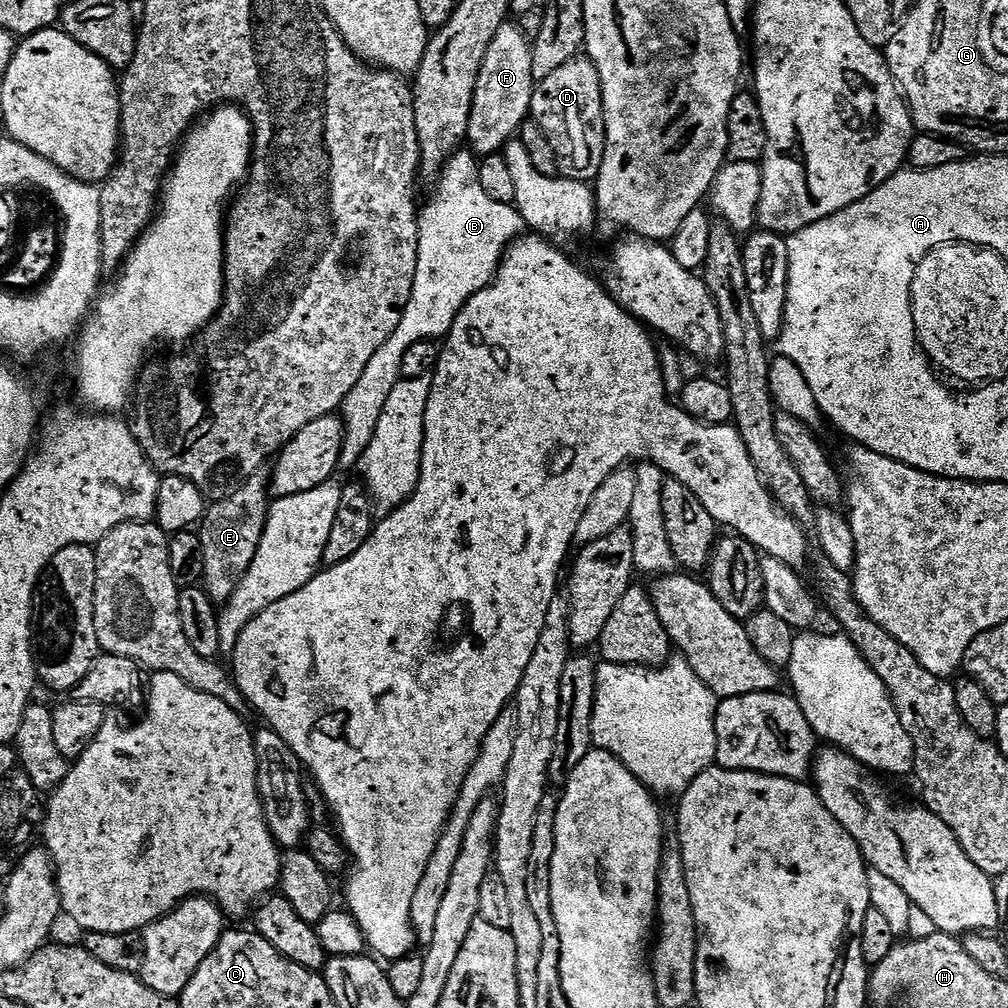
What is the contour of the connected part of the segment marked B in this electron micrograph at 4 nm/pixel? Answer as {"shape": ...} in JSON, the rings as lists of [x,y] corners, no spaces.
{"shape":[[[457,150],[446,161],[435,185],[436,193],[428,205],[419,209],[420,229],[418,230],[418,267],[414,276],[414,288],[411,290],[410,302],[404,311],[402,322],[394,330],[394,334],[382,344],[380,350],[370,358],[369,365],[362,372],[354,389],[344,399],[340,414],[344,421],[344,444],[339,458],[339,469],[350,470],[359,467],[365,451],[369,448],[370,440],[377,429],[382,416],[383,407],[390,398],[390,393],[397,386],[401,374],[402,359],[410,346],[424,340],[440,340],[447,337],[462,306],[475,294],[481,292],[492,283],[500,263],[508,250],[508,245],[525,231],[524,219],[511,204],[494,202],[486,190],[480,185],[480,160],[471,151]]]}

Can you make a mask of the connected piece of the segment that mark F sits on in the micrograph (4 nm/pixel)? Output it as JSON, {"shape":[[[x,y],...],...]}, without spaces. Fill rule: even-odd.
{"shape":[[[505,22],[494,34],[490,50],[482,62],[474,90],[472,113],[468,123],[467,143],[477,157],[499,153],[519,133],[532,110],[532,46],[529,33],[516,22]]]}

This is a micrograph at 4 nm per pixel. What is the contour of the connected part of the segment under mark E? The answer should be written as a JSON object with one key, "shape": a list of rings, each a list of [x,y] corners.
{"shape":[[[267,475],[250,477],[241,488],[221,495],[217,504],[207,505],[204,519],[198,531],[202,538],[202,550],[206,554],[206,570],[203,583],[217,605],[223,606],[236,593],[240,580],[250,570],[258,546],[262,542],[264,527],[270,509],[270,480]]]}

